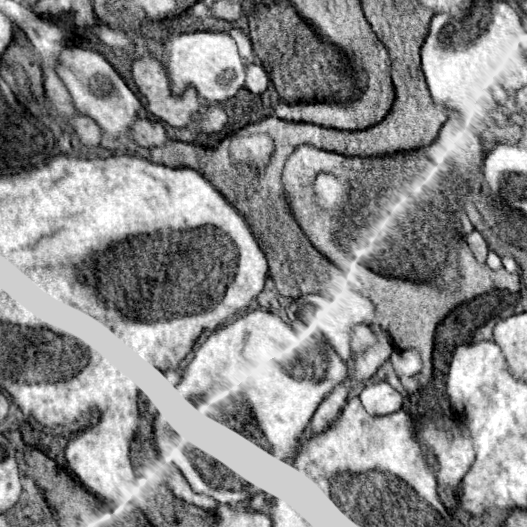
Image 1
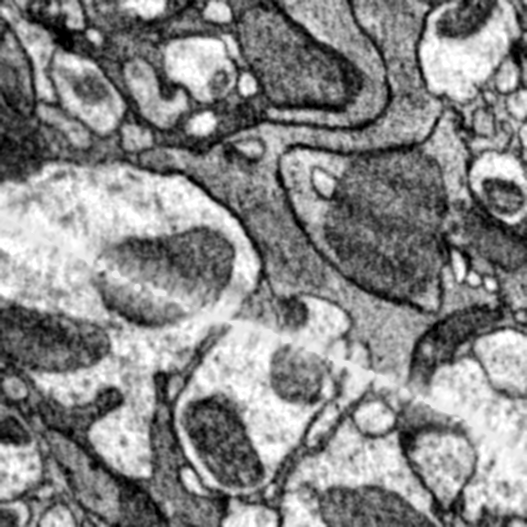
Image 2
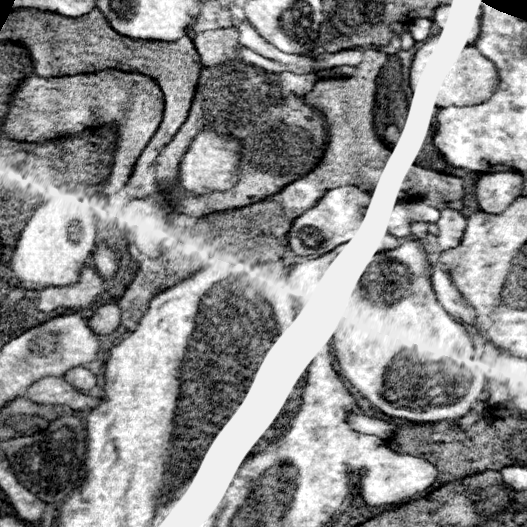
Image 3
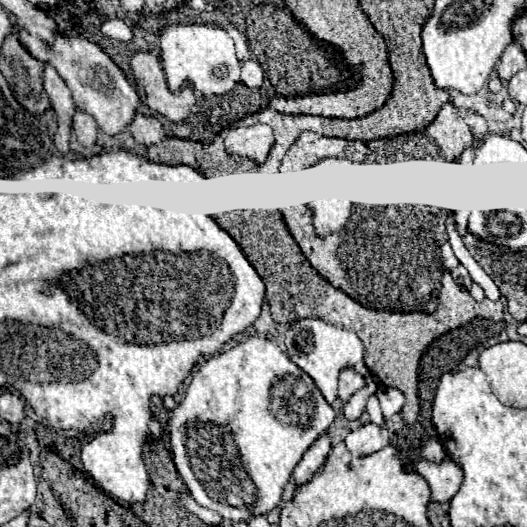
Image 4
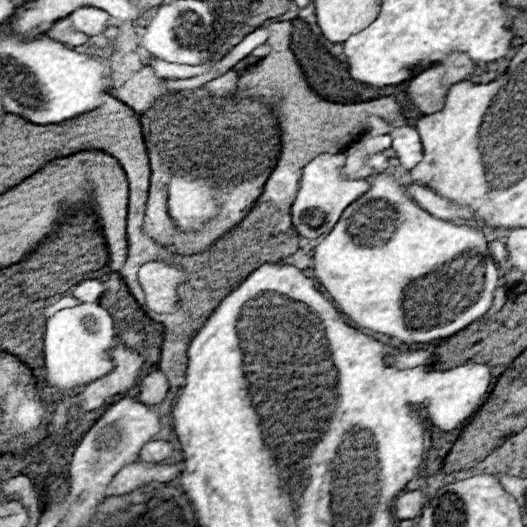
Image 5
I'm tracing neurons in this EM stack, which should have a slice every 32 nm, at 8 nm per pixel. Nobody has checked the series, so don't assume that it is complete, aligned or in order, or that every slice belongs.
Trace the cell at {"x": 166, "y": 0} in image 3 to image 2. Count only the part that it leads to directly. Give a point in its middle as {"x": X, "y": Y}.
{"x": 466, "y": 39}

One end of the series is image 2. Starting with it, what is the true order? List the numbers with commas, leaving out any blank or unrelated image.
2, 1, 4, 5, 3

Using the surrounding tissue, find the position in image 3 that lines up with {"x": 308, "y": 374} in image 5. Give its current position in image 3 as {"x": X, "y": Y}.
{"x": 242, "y": 375}

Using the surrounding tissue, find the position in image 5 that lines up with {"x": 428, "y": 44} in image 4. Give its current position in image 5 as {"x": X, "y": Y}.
{"x": 51, "y": 116}

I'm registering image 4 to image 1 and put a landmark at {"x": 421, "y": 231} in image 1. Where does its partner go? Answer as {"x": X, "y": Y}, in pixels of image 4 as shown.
{"x": 408, "y": 263}

